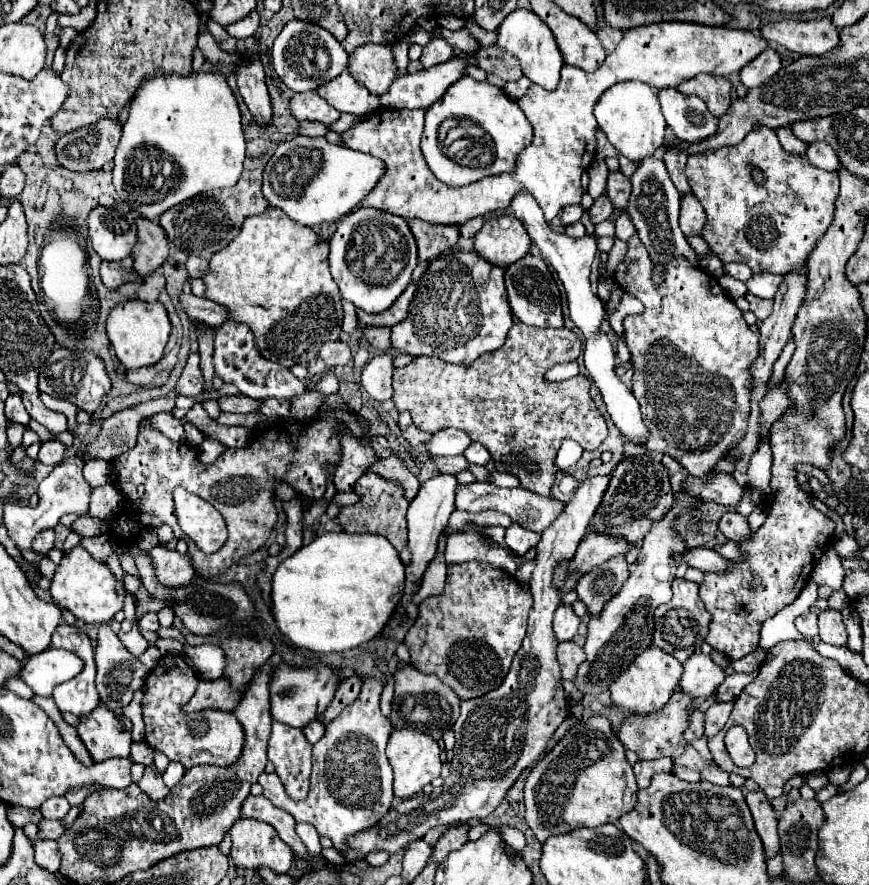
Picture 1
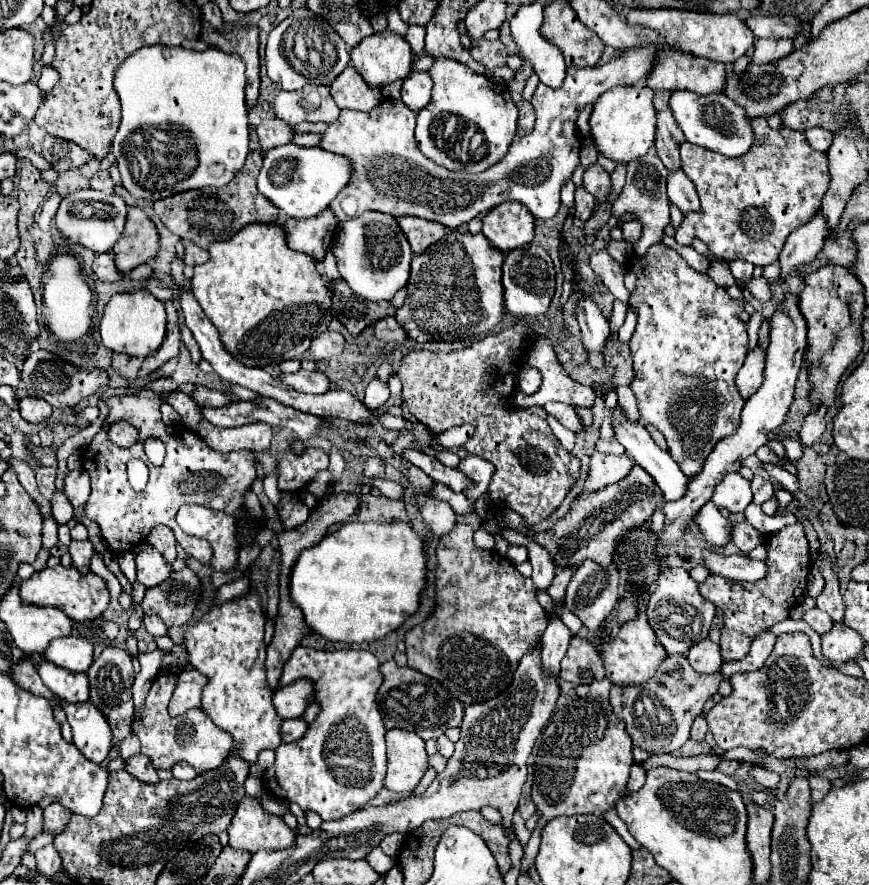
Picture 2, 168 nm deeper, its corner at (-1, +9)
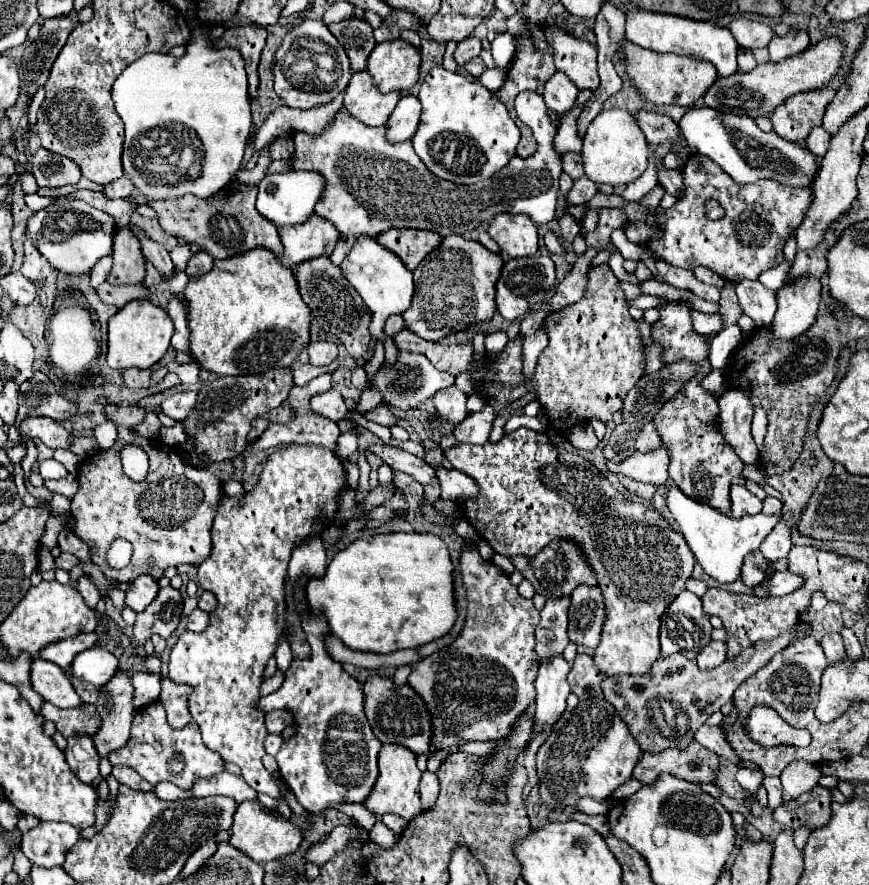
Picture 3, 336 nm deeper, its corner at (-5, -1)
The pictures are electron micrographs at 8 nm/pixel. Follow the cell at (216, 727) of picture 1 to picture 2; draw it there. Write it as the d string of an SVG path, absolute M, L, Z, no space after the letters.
M164 672L154 678L152 688L146 696L146 704L134 716L132 732L142 742L142 754L146 754L156 768L172 768L178 760L186 760L198 772L214 770L218 768L218 764L222 764L222 760L226 760L234 746L234 740L230 738L230 732L218 728L204 710L188 710L184 716L172 718L168 714L168 702L176 684L178 676L174 672Z

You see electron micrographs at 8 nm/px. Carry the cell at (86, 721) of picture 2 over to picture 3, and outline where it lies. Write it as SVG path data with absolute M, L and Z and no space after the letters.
M68 738L68 748L64 750L70 770L74 770L80 782L92 784L98 778L98 752L94 750L92 738Z

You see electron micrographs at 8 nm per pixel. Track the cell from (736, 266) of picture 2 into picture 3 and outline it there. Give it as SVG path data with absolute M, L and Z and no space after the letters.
M742 280L736 286L738 304L744 314L748 314L756 326L768 326L772 324L772 318L776 314L776 292L768 290L758 280Z

